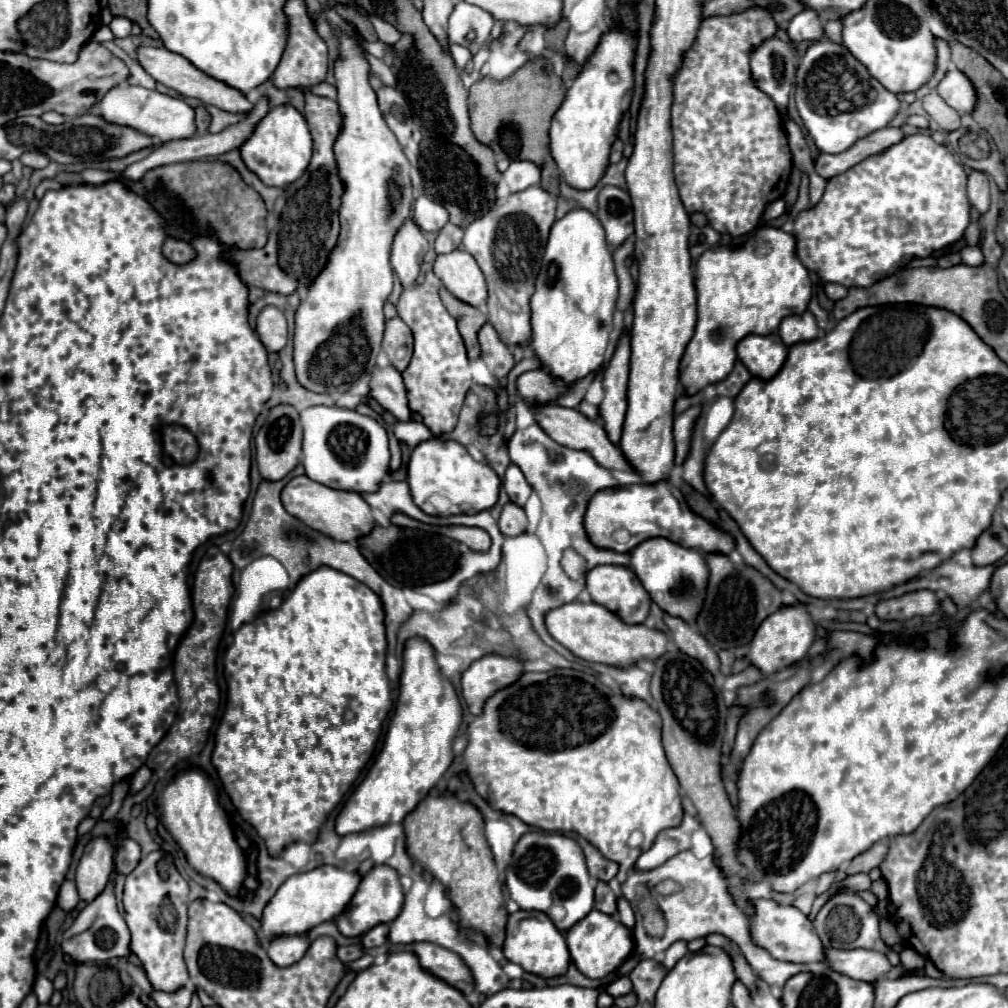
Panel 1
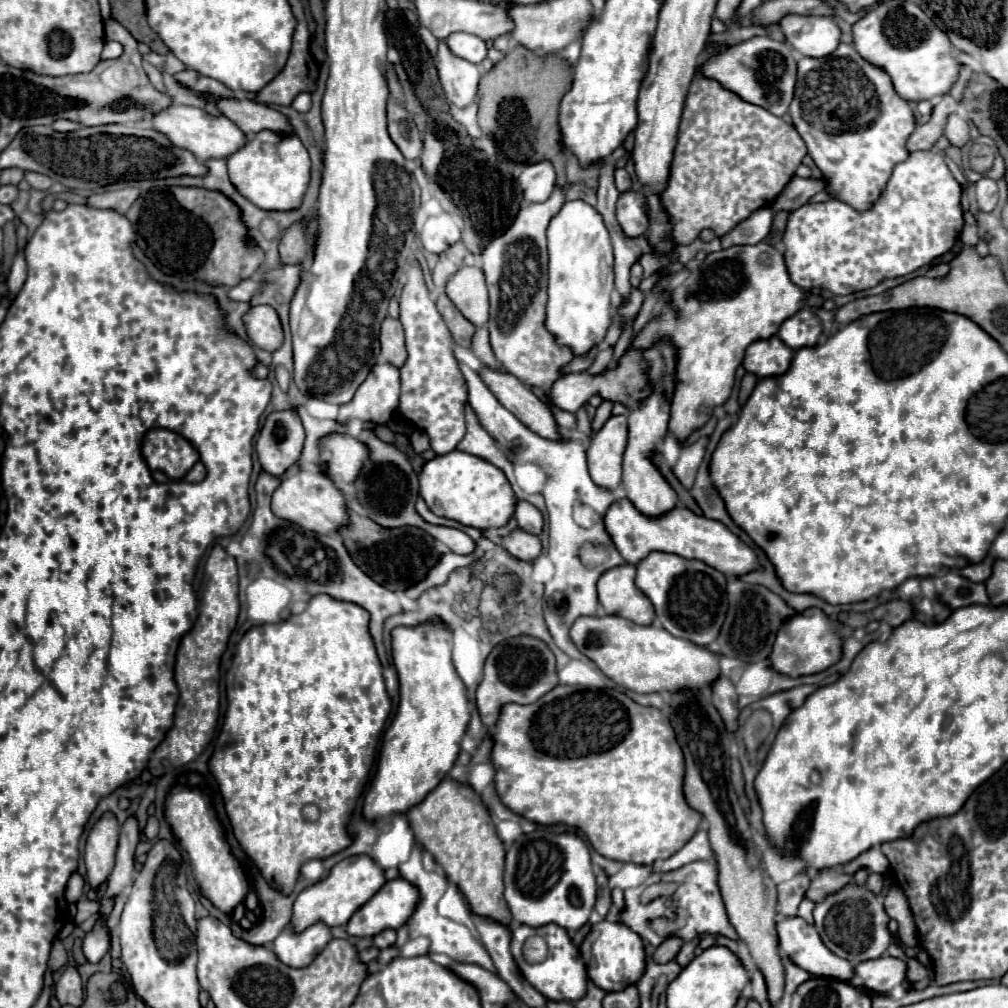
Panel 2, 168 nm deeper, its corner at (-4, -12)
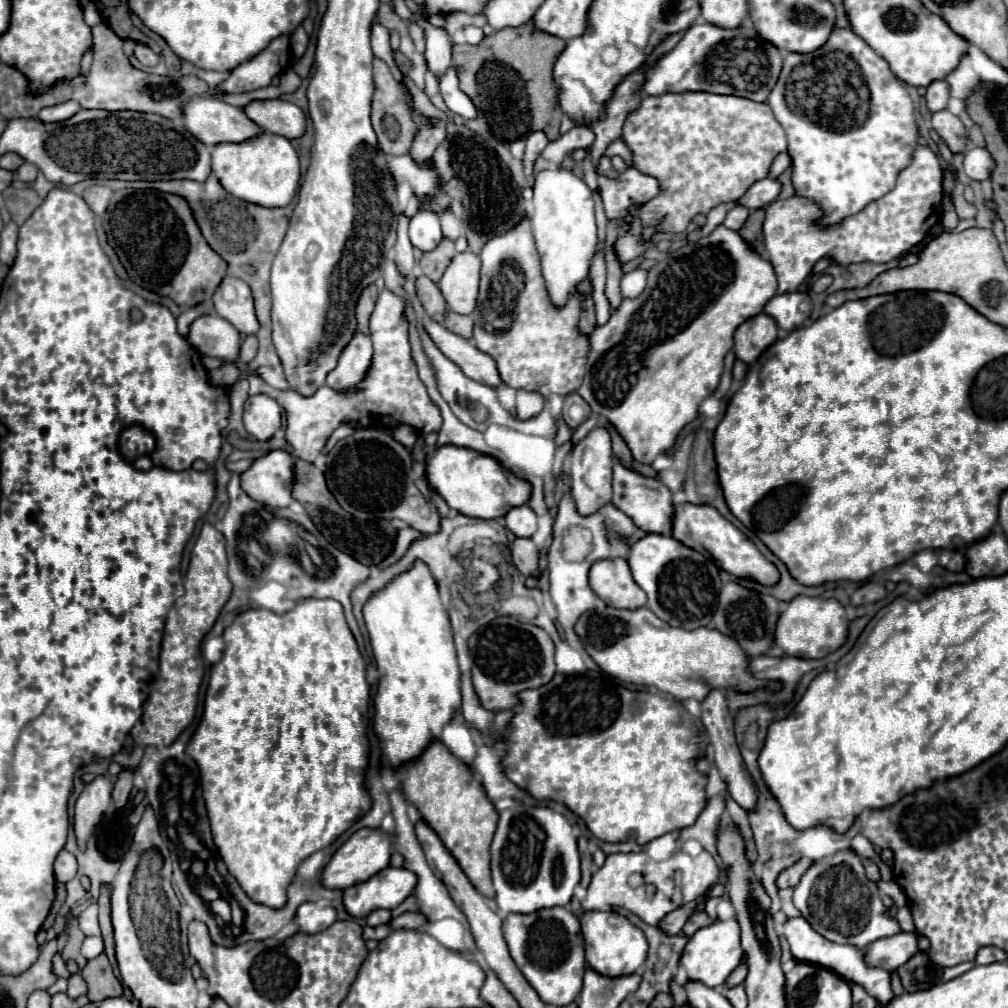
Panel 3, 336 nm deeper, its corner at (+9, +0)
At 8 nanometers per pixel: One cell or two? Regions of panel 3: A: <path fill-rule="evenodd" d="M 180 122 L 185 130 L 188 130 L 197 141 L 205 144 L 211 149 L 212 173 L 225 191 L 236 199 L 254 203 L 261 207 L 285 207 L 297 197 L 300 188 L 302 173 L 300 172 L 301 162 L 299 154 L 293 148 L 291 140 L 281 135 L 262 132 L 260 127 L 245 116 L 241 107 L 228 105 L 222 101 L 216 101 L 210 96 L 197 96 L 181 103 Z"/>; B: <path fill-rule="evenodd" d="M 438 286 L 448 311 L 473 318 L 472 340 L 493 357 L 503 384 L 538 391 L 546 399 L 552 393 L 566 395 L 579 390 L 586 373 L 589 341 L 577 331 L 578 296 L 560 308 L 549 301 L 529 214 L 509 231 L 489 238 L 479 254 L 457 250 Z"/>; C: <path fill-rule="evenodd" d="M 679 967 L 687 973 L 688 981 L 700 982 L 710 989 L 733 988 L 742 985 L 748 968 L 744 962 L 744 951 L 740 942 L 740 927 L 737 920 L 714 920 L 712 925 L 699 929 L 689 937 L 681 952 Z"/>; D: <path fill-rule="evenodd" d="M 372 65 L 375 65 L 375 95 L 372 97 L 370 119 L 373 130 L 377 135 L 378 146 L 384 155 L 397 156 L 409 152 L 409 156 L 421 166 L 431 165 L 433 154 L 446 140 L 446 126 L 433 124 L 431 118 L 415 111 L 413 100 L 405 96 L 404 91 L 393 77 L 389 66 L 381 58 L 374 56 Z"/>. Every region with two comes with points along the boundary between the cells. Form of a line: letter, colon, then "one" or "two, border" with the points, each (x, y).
A: two, border (262, 132), (239, 142), (218, 142), (210, 148)
B: two, border (478, 254), (477, 256), (480, 261), (479, 285), (475, 306), (470, 314)
C: two, border (743, 962), (725, 979), (724, 986)
D: two, border (408, 99), (406, 107), (415, 123), (415, 133), (412, 136), (408, 151)

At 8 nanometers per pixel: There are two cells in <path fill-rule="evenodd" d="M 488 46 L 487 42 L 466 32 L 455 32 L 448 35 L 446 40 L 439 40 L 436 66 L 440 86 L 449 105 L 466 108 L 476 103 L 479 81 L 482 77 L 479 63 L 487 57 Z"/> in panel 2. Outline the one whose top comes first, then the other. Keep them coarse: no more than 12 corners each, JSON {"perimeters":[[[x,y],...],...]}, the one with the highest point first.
{"perimeters":[[[466,32],[448,35],[452,55],[475,65],[485,60],[487,42]],[[439,40],[436,66],[449,105],[476,103],[479,65]]]}

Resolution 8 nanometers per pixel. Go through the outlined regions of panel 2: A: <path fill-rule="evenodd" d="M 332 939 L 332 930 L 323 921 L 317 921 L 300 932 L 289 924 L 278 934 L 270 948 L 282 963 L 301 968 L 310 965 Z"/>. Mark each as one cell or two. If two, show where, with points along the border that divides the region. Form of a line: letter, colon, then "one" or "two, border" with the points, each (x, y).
A: one

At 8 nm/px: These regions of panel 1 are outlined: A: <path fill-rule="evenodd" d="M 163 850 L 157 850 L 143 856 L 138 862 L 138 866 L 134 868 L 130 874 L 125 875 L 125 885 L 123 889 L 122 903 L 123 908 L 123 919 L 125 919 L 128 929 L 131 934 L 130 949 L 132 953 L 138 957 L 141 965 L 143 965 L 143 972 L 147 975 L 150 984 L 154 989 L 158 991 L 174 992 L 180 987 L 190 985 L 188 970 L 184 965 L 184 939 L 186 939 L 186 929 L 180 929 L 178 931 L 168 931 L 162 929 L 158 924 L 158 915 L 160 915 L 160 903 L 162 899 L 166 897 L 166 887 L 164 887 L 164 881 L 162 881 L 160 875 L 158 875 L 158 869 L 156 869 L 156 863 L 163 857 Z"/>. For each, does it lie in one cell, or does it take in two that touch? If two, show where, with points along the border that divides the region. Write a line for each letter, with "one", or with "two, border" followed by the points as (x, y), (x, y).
A: one

